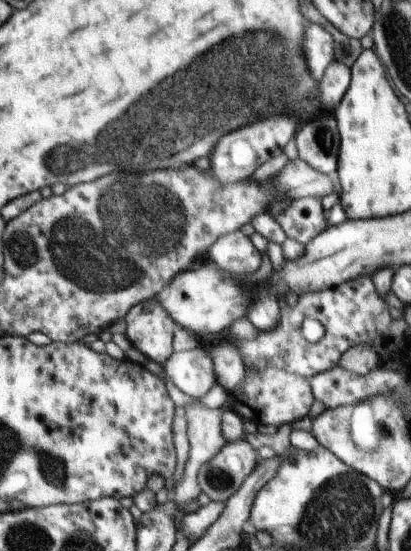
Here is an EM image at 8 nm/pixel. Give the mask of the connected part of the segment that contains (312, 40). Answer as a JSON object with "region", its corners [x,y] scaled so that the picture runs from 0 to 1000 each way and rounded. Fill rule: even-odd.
{"region":[[[757,40],[757,47],[737,58],[732,98],[747,114],[747,127],[766,145],[781,149],[796,120],[805,120],[810,89],[810,65],[783,45]]]}

